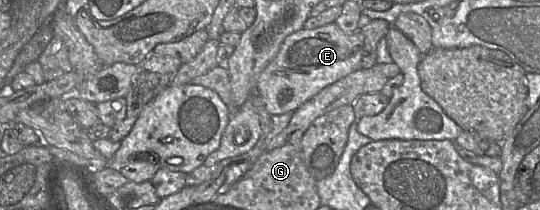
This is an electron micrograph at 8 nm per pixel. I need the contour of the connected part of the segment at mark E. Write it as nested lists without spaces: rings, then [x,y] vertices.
[[[335,22],[314,29],[302,28],[284,39],[275,58],[259,75],[255,91],[263,98],[265,108],[270,114],[294,112],[324,87],[361,69],[362,54],[363,38],[358,31],[346,33]]]

